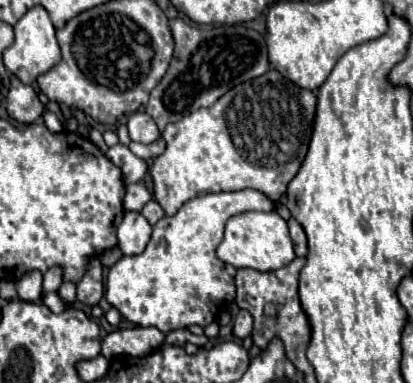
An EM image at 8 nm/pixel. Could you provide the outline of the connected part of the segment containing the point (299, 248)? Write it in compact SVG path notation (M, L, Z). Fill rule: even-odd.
M290 218L288 220L288 230L290 230L290 238L292 238L292 244L294 244L296 256L306 256L308 248L306 248L306 234L304 234L302 226L294 218Z

